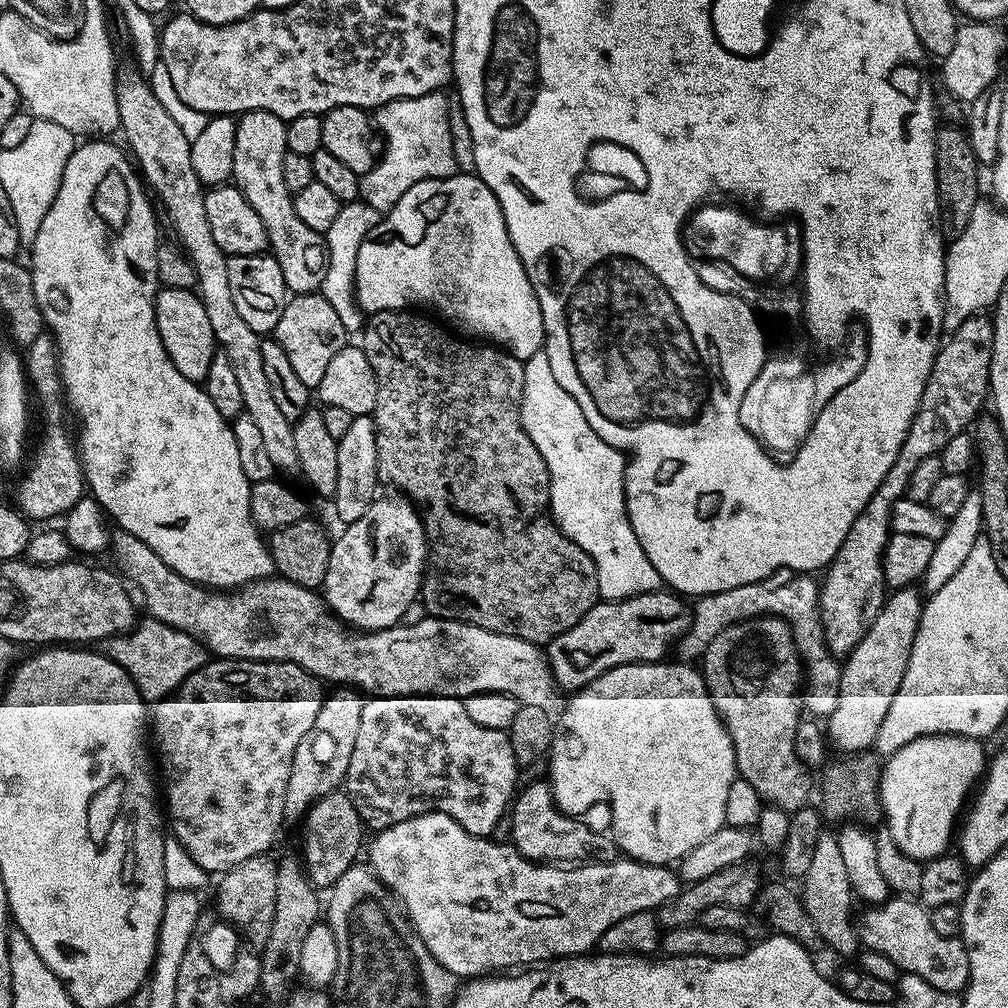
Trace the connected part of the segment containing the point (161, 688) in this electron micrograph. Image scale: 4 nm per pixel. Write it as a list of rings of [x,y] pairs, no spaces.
[[[151,618],[141,619],[132,631],[122,636],[112,636],[103,641],[102,651],[126,670],[145,702],[163,700],[165,696],[172,695],[186,677],[206,662],[206,649],[200,641],[174,626],[166,626],[166,622]]]

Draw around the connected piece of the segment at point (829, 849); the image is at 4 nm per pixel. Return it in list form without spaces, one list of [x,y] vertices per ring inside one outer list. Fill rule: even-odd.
[[[821,834],[818,842],[814,842],[814,854],[810,858],[810,866],[806,869],[806,874],[802,877],[802,884],[804,884],[802,899],[806,906],[806,914],[814,918],[825,945],[829,949],[832,947],[840,956],[852,956],[856,951],[861,951],[858,924],[854,916],[852,920],[854,893],[835,835]]]

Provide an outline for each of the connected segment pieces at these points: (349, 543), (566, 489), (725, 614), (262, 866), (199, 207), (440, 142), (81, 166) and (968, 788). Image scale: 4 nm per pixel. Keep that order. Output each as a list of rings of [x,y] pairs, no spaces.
[[[391,494],[392,496],[381,495],[372,501],[366,514],[358,518],[358,522],[347,525],[343,529],[344,533],[340,537],[332,540],[332,549],[330,550],[330,566],[326,566],[326,578],[322,585],[322,599],[328,606],[328,611],[338,620],[344,621],[349,628],[353,630],[363,630],[366,632],[377,632],[382,628],[395,628],[401,623],[406,606],[418,600],[420,595],[420,585],[424,583],[424,569],[428,562],[428,536],[424,533],[424,524],[420,520],[420,513],[416,511],[415,504],[411,500],[400,494]]]
[[[544,349],[535,351],[532,360],[540,363],[547,378],[546,382],[535,382],[532,370],[525,371],[520,421],[526,434],[530,434],[530,442],[538,446],[538,454],[542,454],[550,474],[552,519],[561,534],[590,554],[598,570],[598,590],[604,600],[625,600],[643,592],[661,591],[658,570],[654,570],[650,558],[646,558],[646,550],[642,550],[642,542],[638,542],[630,526],[624,501],[625,453],[594,434],[582,406],[558,386]]]
[[[781,570],[759,584],[734,586],[734,590],[699,597],[691,609],[692,625],[688,627],[687,639],[701,640],[705,645],[714,642],[714,638],[732,624],[756,616],[779,616],[781,620],[787,620],[806,673],[806,692],[812,695],[811,715],[826,718],[834,714],[834,706],[838,706],[840,697],[842,664],[829,652],[828,642],[824,639],[824,626],[820,623],[820,584],[815,575]]]
[[[271,855],[246,858],[246,862],[238,862],[219,877],[220,885],[216,888],[216,908],[220,911],[219,919],[231,924],[245,941],[262,946],[270,934],[270,926],[274,922],[274,894],[276,893],[276,865]]]
[[[135,67],[132,68],[126,72],[121,71],[116,77],[119,131],[124,132],[123,143],[134,157],[135,167],[143,183],[155,199],[156,196],[160,199],[160,204],[172,223],[172,232],[176,235],[175,243],[194,266],[194,291],[200,297],[202,306],[206,306],[217,349],[224,352],[226,358],[230,358],[230,366],[234,366],[234,375],[242,390],[244,412],[254,418],[262,434],[262,442],[270,453],[270,462],[274,462],[274,466],[281,473],[296,470],[298,454],[294,451],[293,421],[288,420],[286,414],[282,414],[282,409],[274,403],[270,381],[266,379],[266,370],[262,370],[261,333],[250,330],[242,314],[238,314],[238,306],[234,306],[234,297],[230,291],[228,257],[222,250],[218,250],[218,242],[214,242],[210,222],[206,219],[206,188],[200,183],[198,174],[194,174],[192,141],[186,138],[186,134],[182,134],[178,122],[170,118],[170,110],[166,110],[166,106],[158,102],[151,83],[145,77],[143,80]]]
[[[443,91],[418,98],[395,100],[375,109],[374,124],[382,137],[382,155],[373,168],[360,176],[359,199],[386,213],[414,186],[423,180],[444,180],[457,175],[456,159],[450,142],[448,97]]]
[[[92,138],[89,144],[81,143],[70,154],[70,162],[66,162],[66,170],[62,174],[62,182],[46,218],[42,218],[42,226],[38,226],[38,234],[30,245],[32,262],[30,269],[33,278],[34,298],[40,308],[41,318],[47,331],[55,340],[56,354],[59,357],[59,376],[62,385],[62,396],[67,407],[76,415],[80,423],[80,438],[78,434],[78,453],[80,466],[84,470],[84,482],[90,496],[100,504],[107,515],[116,519],[116,528],[134,534],[170,570],[182,574],[184,580],[194,584],[203,584],[213,590],[235,590],[242,584],[252,580],[263,580],[273,575],[272,555],[268,549],[265,537],[252,521],[250,510],[250,490],[252,484],[242,474],[242,462],[238,458],[238,442],[234,442],[234,434],[229,421],[218,414],[214,402],[204,392],[197,381],[182,378],[178,370],[174,370],[174,362],[170,362],[170,354],[166,354],[166,346],[162,346],[162,338],[158,338],[158,326],[154,318],[154,302],[158,291],[156,279],[156,216],[152,212],[144,212],[148,208],[150,196],[143,187],[142,180],[135,171],[134,164],[126,155],[125,149],[119,143],[108,144],[104,148],[103,139]]]
[[[923,736],[902,746],[902,750],[883,761],[883,772],[880,775],[880,807],[886,821],[886,831],[894,838],[894,842],[898,842],[903,852],[910,854],[910,858],[927,862],[949,851],[948,843],[951,840],[953,843],[958,821],[986,771],[984,746],[981,741],[965,736]]]

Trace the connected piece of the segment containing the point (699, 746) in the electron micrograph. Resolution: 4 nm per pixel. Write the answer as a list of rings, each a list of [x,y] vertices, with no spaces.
[[[653,662],[651,664],[623,664],[614,670],[604,672],[594,682],[575,693],[576,696],[569,702],[564,710],[564,716],[568,720],[576,720],[576,729],[556,738],[551,747],[548,768],[546,764],[546,776],[550,781],[552,799],[557,808],[565,814],[584,814],[587,808],[595,806],[599,800],[609,800],[612,803],[612,829],[610,835],[616,842],[617,849],[627,859],[639,860],[642,864],[675,865],[694,846],[706,842],[710,834],[714,834],[719,828],[725,827],[724,815],[726,814],[726,797],[730,791],[730,782],[738,779],[736,759],[734,758],[734,742],[730,742],[730,734],[726,726],[720,720],[720,716],[714,710],[714,702],[708,693],[708,687],[703,675],[696,672],[691,663]]]

